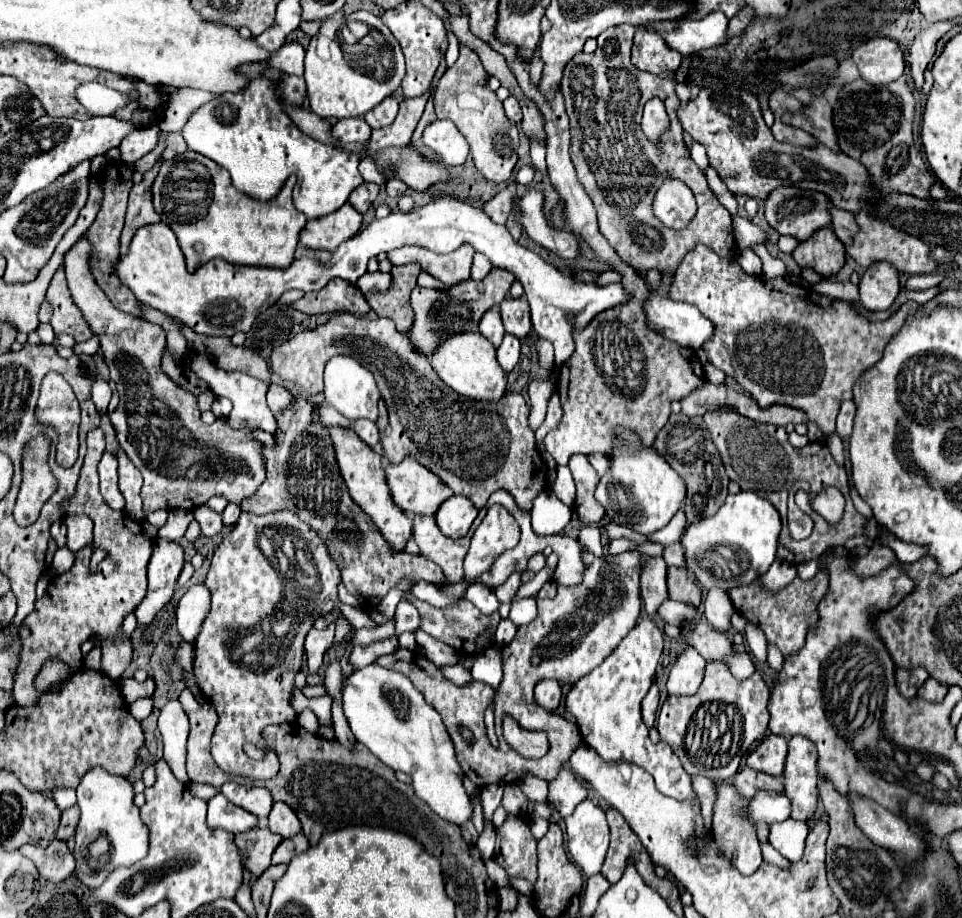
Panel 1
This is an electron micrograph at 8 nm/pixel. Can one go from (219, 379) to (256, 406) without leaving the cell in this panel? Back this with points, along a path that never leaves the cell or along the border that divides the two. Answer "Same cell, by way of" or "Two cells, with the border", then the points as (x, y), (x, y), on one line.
Same cell, by way of (237, 394)

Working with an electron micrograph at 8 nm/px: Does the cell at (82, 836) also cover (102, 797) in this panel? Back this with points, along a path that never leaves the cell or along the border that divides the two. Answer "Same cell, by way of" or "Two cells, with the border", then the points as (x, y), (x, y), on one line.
Same cell, by way of (92, 816)

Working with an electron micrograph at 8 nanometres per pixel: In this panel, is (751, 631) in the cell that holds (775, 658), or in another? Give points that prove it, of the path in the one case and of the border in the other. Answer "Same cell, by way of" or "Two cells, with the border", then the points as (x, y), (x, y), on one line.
Two cells, with the border (767, 663), (768, 644)

